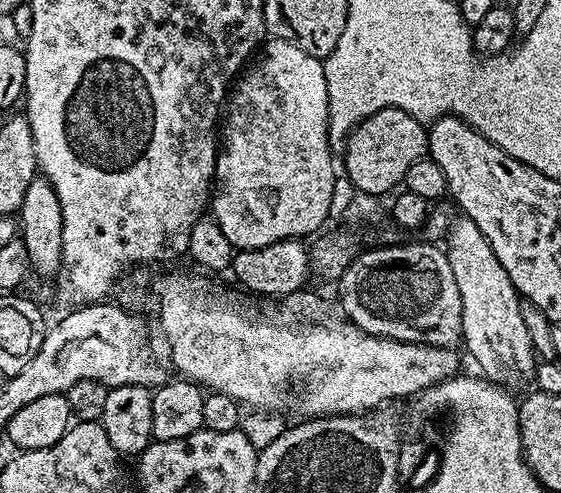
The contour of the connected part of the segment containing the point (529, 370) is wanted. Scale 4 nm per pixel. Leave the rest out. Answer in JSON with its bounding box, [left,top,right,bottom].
[447,217,535,388]

